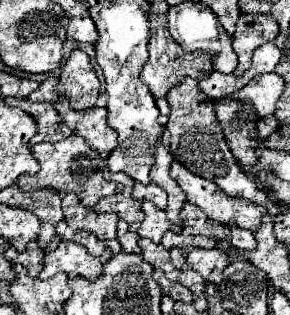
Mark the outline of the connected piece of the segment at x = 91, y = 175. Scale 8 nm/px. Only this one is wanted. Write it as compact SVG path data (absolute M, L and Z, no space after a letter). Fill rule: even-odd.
M71 135L71 137L61 139L57 143L37 143L37 145L31 147L31 153L39 161L41 169L35 175L23 175L23 177L17 179L17 185L23 191L49 187L49 189L55 189L55 191L75 193L85 207L93 207L105 195L115 195L115 193L123 191L121 183L107 181L103 177L105 157L101 153L95 153L95 149L91 149L87 145L87 141L83 141L83 137Z

